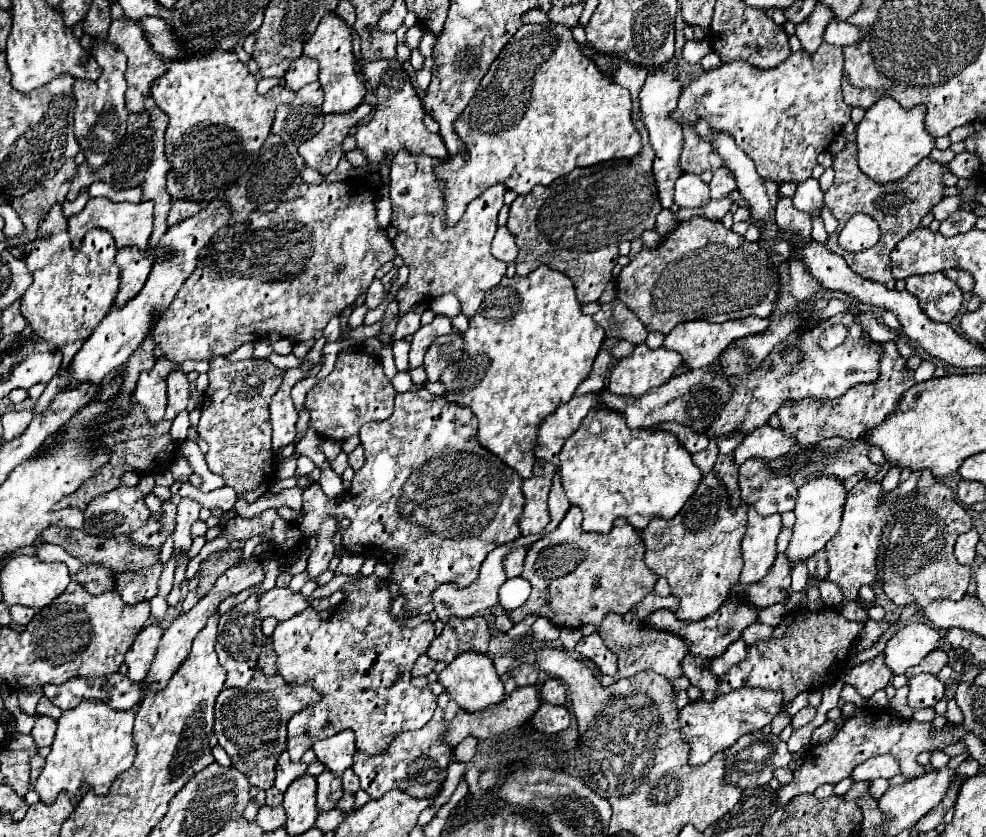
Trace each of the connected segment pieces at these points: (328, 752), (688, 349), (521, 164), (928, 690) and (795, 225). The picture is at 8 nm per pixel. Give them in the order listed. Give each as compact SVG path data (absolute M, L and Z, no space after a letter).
M348 729L336 737L328 737L314 745L318 761L334 775L340 777L348 767L352 767L352 755L356 751L356 737Z
M744 317L744 319L734 319L734 321L726 321L726 323L708 323L708 321L690 321L680 327L676 327L670 337L672 341L664 341L666 349L678 351L682 355L682 359L690 365L690 369L700 369L700 367L708 367L716 361L716 357L720 357L720 353L734 341L758 331L766 331L768 325L772 321L770 319L760 319L760 317Z
M522 25L512 41L502 49L500 57L486 73L476 97L454 121L454 131L464 141L468 157L456 155L434 167L436 179L444 183L446 225L454 227L466 211L466 205L480 197L488 187L502 183L506 189L524 195L536 185L548 185L558 177L568 175L576 167L590 167L612 159L632 157L640 151L640 133L632 123L632 99L620 85L612 85L608 77L586 57L574 41L570 27Z
M922 673L908 681L910 693L908 693L908 705L910 709L928 709L934 707L944 697L944 683L938 681L938 677Z
M780 199L776 205L776 225L790 233L800 233L802 241L808 241L812 231L812 219L808 213L798 211L792 199Z

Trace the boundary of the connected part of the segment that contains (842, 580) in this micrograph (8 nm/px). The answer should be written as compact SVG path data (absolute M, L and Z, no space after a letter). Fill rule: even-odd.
M866 479L860 481L846 497L842 525L838 533L826 543L830 567L828 581L840 585L840 589L844 591L844 599L854 599L862 585L872 585L876 581L876 549L880 545L880 535L886 523L894 517L896 505L900 503L880 503L882 497L884 491L880 489L880 483L872 483Z

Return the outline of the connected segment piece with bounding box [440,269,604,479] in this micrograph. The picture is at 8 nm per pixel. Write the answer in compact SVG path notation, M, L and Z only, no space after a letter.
M536 269L536 273L530 273L528 277L504 277L500 285L492 287L470 319L462 339L462 359L446 367L440 375L440 381L446 387L444 399L458 407L470 407L478 417L478 443L500 457L522 479L528 479L532 477L536 463L532 449L536 429L558 409L558 405L572 399L576 385L580 385L592 369L592 363L604 343L604 331L592 317L580 311L580 303L576 301L576 293L568 277L554 269Z

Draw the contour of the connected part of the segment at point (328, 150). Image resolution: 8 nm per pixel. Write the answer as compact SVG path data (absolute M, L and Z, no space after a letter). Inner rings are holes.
M362 103L352 113L326 115L322 131L298 147L298 153L304 157L304 163L308 163L312 169L320 171L322 175L328 175L330 171L334 171L338 161L344 155L342 141L344 141L346 133L354 125L358 125L362 119L366 119L370 115L370 111L372 111L372 107L368 103Z

